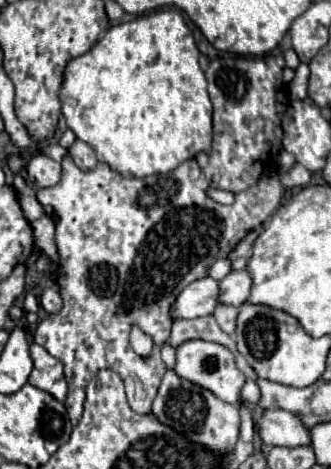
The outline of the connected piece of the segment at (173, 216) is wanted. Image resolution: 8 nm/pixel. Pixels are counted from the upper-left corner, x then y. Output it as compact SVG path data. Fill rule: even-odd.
M65 156L61 164L63 174L59 184L39 188L37 200L41 206L51 206L55 216L55 244L59 252L57 286L63 298L63 308L59 314L47 316L37 324L33 340L47 348L47 352L65 366L65 378L69 384L65 408L73 426L79 422L83 412L85 388L101 368L115 370L123 378L129 406L137 414L149 414L159 382L167 370L161 362L160 352L161 346L169 340L171 330L161 330L161 326L171 324L171 304L185 286L193 280L205 278L215 260L227 258L241 238L257 230L267 216L277 210L283 198L283 186L275 174L263 174L253 188L237 194L235 204L223 206L207 196L209 182L195 158L183 162L167 174L147 178L123 178L107 164L97 164L93 170L85 172L79 170L69 156ZM131 326L139 326L155 340L151 356L141 358L133 352L129 344Z

